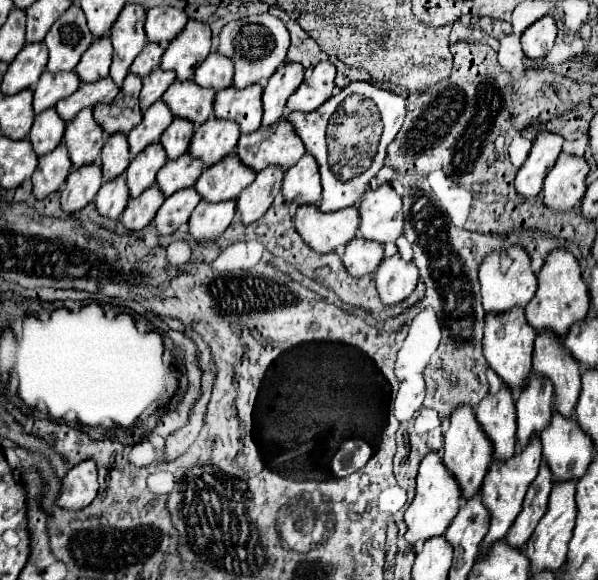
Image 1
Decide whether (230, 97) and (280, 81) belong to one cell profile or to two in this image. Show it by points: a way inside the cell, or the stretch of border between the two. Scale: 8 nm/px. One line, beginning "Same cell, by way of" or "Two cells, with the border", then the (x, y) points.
Two cells, with the border (261, 126), (263, 117), (263, 86)

